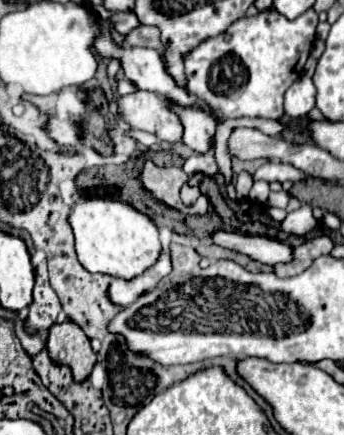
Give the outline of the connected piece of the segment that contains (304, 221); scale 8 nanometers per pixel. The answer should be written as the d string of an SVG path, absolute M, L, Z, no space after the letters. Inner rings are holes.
M301 205L297 211L289 213L281 221L281 231L289 235L307 235L317 225L317 219L311 213L311 205Z

